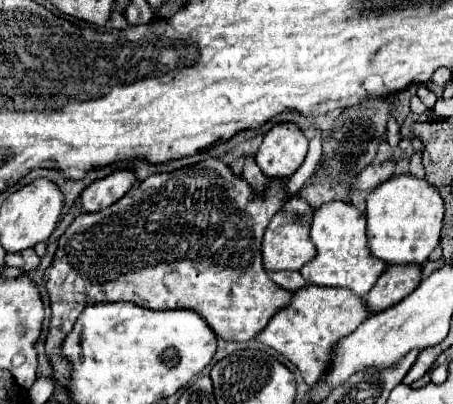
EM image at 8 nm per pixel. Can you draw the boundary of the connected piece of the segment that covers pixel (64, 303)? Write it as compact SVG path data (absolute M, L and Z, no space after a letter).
M207 159L199 165L193 167L185 167L173 173L161 173L161 175L151 175L147 177L143 183L139 183L137 189L127 191L115 205L99 211L99 213L81 213L69 227L67 231L59 237L57 243L57 251L53 257L51 267L45 273L45 287L51 295L51 309L53 309L53 319L51 319L51 327L49 327L49 335L47 335L47 355L49 361L53 365L53 369L57 369L57 377L61 377L61 385L65 385L65 381L69 381L67 373L69 373L69 365L65 365L65 361L61 361L59 357L59 349L61 349L61 341L65 339L65 335L73 329L75 325L75 317L81 313L81 309L93 301L131 301L137 303L139 307L145 309L155 309L155 311L169 311L169 309L191 309L197 315L201 315L205 319L205 323L213 329L213 333L223 339L223 341L249 341L253 337L257 337L269 323L269 319L279 311L285 309L293 297L293 291L287 291L279 285L275 285L261 263L261 239L263 239L263 231L269 223L269 219L283 207L283 203L287 201L285 197L285 181L279 179L271 179L269 185L269 193L265 197L255 197L251 187L245 183L245 179L241 175L235 175L227 165L223 165L219 159Z

